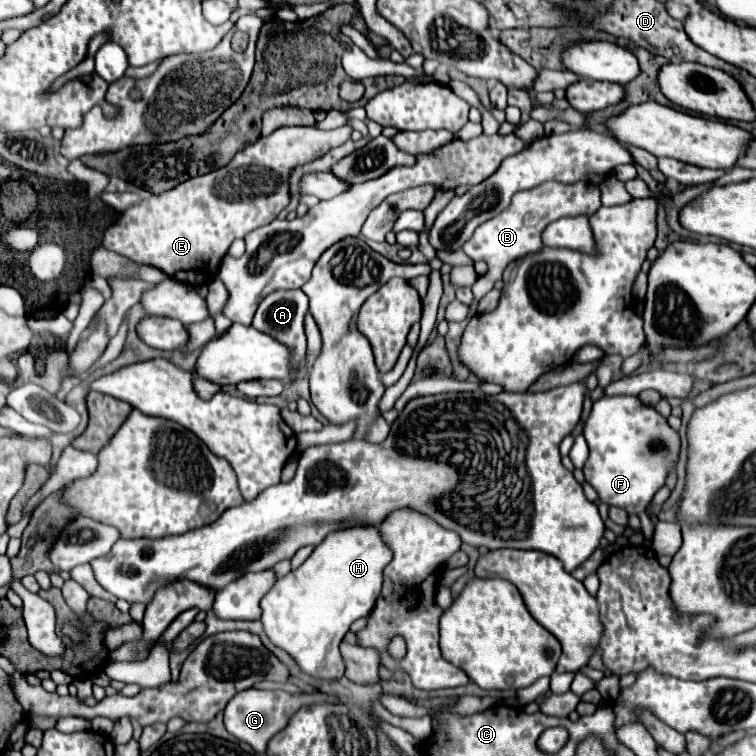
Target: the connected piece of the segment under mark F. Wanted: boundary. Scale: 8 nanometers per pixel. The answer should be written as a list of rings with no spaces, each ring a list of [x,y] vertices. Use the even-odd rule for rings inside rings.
[[[609,396],[597,400],[583,436],[589,444],[589,460],[583,468],[585,480],[599,492],[605,504],[623,508],[635,516],[645,512],[653,496],[665,486],[667,476],[675,472],[681,452],[679,432],[653,406],[643,404],[639,396]]]

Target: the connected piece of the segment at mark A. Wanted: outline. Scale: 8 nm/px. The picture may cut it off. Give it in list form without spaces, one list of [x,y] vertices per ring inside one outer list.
[[[273,290],[259,304],[253,328],[271,334],[283,344],[291,344],[293,352],[305,352],[305,314],[309,300],[303,290]]]

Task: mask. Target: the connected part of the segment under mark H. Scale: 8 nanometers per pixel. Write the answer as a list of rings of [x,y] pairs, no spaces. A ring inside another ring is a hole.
[[[353,528],[353,532],[335,532],[327,536],[313,554],[275,586],[261,600],[263,630],[269,640],[285,650],[297,666],[323,680],[345,676],[345,664],[339,652],[343,636],[357,618],[365,618],[381,592],[381,572],[389,564],[389,548],[381,544],[377,528]]]

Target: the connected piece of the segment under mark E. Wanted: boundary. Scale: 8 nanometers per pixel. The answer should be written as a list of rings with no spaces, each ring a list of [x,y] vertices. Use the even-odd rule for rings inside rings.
[[[283,126],[278,128],[269,136],[261,136],[255,144],[249,144],[247,148],[243,148],[239,154],[233,156],[233,160],[231,160],[227,166],[223,166],[223,168],[219,168],[219,170],[213,170],[213,172],[209,172],[209,174],[205,174],[205,176],[191,178],[189,182],[179,184],[177,188],[173,188],[173,190],[169,190],[169,192],[163,192],[163,194],[159,194],[159,196],[151,196],[149,200],[143,200],[141,204],[127,208],[127,210],[121,214],[121,218],[119,218],[113,226],[109,226],[109,228],[105,230],[103,246],[105,246],[107,250],[111,250],[111,252],[117,252],[117,254],[121,254],[121,256],[127,256],[129,260],[139,262],[139,264],[155,266],[155,268],[163,270],[167,276],[171,276],[171,278],[175,278],[175,280],[179,280],[179,282],[207,284],[207,282],[217,274],[217,270],[219,270],[219,262],[221,262],[221,258],[227,254],[227,250],[229,250],[229,246],[231,246],[233,240],[237,240],[237,238],[245,238],[245,236],[247,236],[249,232],[253,232],[255,228],[267,226],[267,224],[273,222],[273,220],[277,218],[277,214],[289,204],[289,184],[287,184],[289,170],[295,168],[295,166],[299,166],[299,164],[305,164],[305,162],[309,162],[309,160],[313,160],[313,158],[317,158],[317,156],[321,156],[321,154],[325,154],[325,152],[331,150],[333,146],[343,144],[349,136],[351,136],[351,128],[349,128],[349,126],[341,126],[341,128],[337,128],[337,130],[317,130],[317,128],[305,128],[305,126]],[[207,268],[209,268],[209,280],[197,280],[197,274],[199,274],[199,272],[205,272]]]

